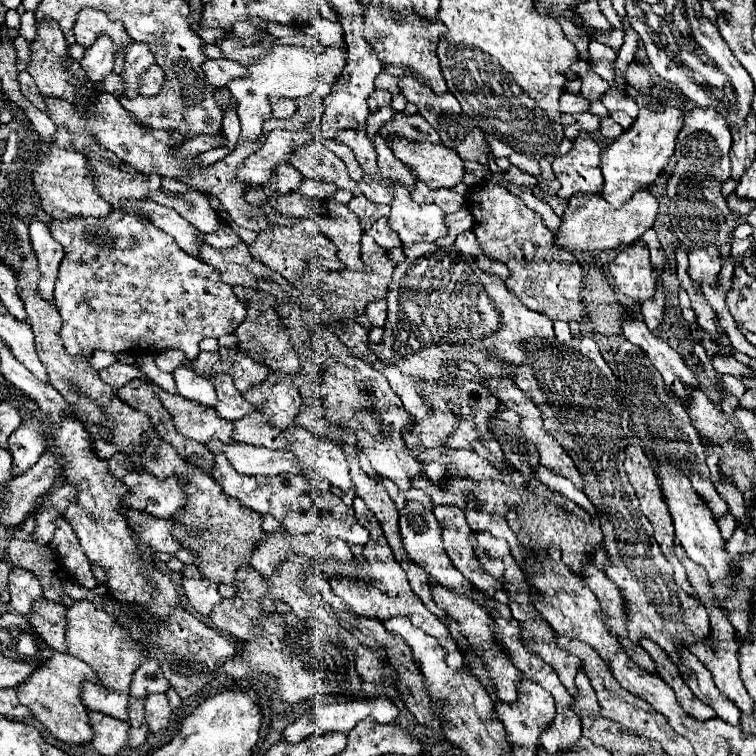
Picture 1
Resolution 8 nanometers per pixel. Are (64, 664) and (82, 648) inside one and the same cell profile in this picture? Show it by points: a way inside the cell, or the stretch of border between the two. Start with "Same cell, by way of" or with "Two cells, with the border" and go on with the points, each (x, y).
Two cells, with the border (67, 653), (90, 665), (98, 676), (99, 682), (84, 681), (82, 683), (82, 703), (89, 710)

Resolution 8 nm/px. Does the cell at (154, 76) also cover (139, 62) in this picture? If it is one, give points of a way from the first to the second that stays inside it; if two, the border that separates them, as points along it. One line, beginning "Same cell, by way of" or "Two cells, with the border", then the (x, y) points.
Two cells, with the border (139, 96), (138, 81), (140, 75), (142, 75), (142, 73), (144, 73), (144, 71), (146, 71), (146, 69), (150, 67), (150, 65), (155, 64)

